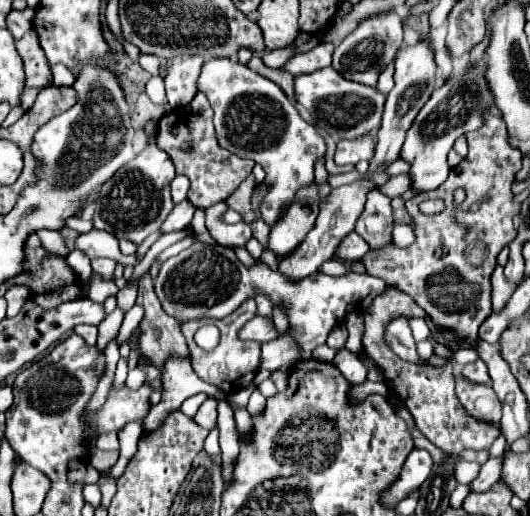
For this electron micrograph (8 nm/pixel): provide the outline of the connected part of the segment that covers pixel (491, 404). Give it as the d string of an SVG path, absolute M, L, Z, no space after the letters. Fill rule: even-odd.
M461 376L455 378L457 386L457 398L461 400L463 408L477 420L489 422L493 426L499 426L501 420L501 402L497 400L497 394L489 388L489 384L471 384L463 380Z

